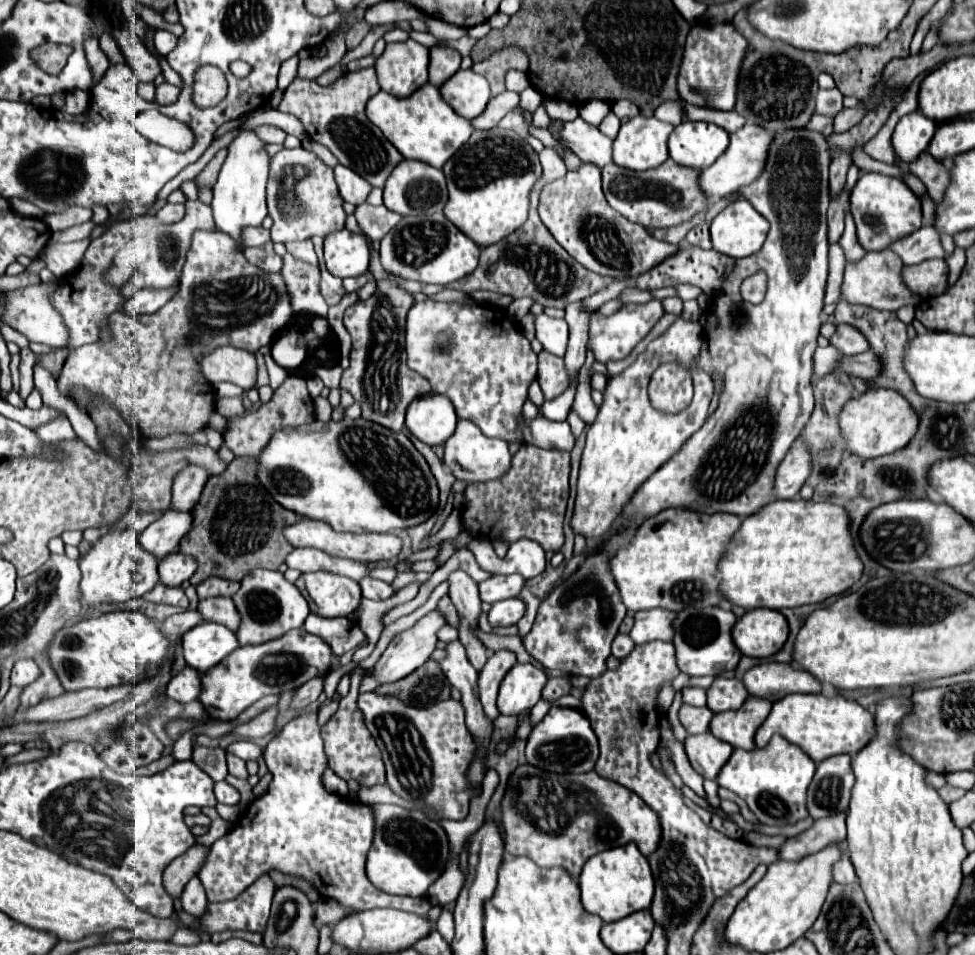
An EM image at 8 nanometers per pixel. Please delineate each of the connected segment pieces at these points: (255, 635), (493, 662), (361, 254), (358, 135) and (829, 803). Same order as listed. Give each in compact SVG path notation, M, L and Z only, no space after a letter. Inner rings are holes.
M252 569L240 583L238 593L232 597L236 609L242 615L240 629L236 633L240 645L258 645L282 637L290 629L304 625L310 607L294 583L288 583L280 571L270 569Z
M496 651L488 663L484 665L484 669L480 671L480 679L478 679L478 687L480 687L480 703L486 711L486 715L490 719L496 719L500 713L496 709L496 695L498 695L498 687L500 681L504 679L504 675L516 665L516 655L512 651Z
M342 229L324 239L324 259L334 277L358 277L368 269L368 245L364 237Z
M374 67L350 71L328 87L322 87L316 81L308 81L308 79L294 79L284 91L284 99L278 109L296 115L302 121L306 133L314 141L328 147L332 155L340 161L340 165L354 169L360 177L364 177L374 187L384 187L386 177L392 173L394 165L398 165L404 157L390 141L386 141L382 131L366 119L364 113L366 101L378 91L380 85Z
M834 755L818 763L814 779L808 787L808 813L814 819L828 817L848 809L854 787L854 771L850 755Z

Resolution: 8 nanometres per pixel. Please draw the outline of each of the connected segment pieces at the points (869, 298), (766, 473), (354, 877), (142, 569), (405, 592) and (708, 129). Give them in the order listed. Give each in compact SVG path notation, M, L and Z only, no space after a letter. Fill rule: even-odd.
M886 249L878 253L866 253L866 257L858 263L848 263L846 273L844 273L844 283L842 283L842 299L848 303L858 303L858 305L868 305L874 309L886 309L886 311L898 311L904 305L918 305L920 295L912 293L904 279L902 279L902 259Z
M790 129L774 135L764 173L740 189L754 209L768 219L768 237L760 251L736 261L722 291L714 297L712 311L720 323L706 333L698 357L706 373L712 375L716 371L724 377L720 407L706 419L706 425L636 491L612 529L600 539L590 539L582 557L568 561L562 579L578 569L604 539L628 521L642 523L668 507L686 507L704 513L726 511L748 517L758 513L762 505L776 501L776 469L814 409L810 385L812 357L820 335L828 277L828 165L830 153L824 135L810 129ZM756 271L766 271L768 275L768 291L760 305L744 303L740 297L740 283Z
M318 713L296 715L288 721L282 733L266 745L264 761L272 773L268 793L258 797L246 809L244 817L210 847L208 859L198 873L200 881L204 877L202 885L210 903L236 899L262 873L278 869L304 877L320 895L332 897L354 911L376 907L390 907L416 915L426 915L430 911L432 905L424 897L386 895L368 881L364 863L374 837L372 807L350 803L324 789L322 775L326 771L326 753L320 737Z
M134 529L108 531L80 559L82 599L90 607L96 603L126 603L134 597L142 597L158 583L156 565L158 565L158 559L140 545L138 533ZM134 575L140 575L142 581L136 581Z
M412 583L412 585L408 585L406 589L402 589L400 593L396 593L394 597L390 597L390 599L386 599L386 601L362 599L362 603L360 603L360 607L358 607L358 625L364 629L368 643L355 651L352 658L355 663L368 658L375 649L380 638L380 633L382 633L382 629L384 629L384 627L382 627L382 615L384 615L388 609L392 609L392 607L396 607L396 605L400 605L400 603L406 603L406 601L410 601L410 599L414 599L416 593L418 593L418 585Z
M684 121L670 133L668 149L678 165L706 169L726 151L728 143L730 135L722 127L706 121Z

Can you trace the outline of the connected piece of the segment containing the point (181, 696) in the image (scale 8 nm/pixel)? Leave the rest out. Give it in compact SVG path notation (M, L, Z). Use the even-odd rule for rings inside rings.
M184 667L182 671L178 671L170 683L166 685L166 695L180 701L180 703L190 703L194 699L198 699L200 695L200 673L192 667Z

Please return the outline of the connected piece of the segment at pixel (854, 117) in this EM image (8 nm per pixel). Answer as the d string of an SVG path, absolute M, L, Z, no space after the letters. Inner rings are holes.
M858 105L856 109L842 109L836 117L834 117L834 133L844 133L848 129L852 129L856 123L860 123L860 119L866 115L868 111L862 109L862 105Z

